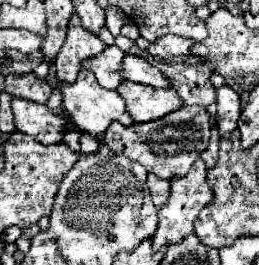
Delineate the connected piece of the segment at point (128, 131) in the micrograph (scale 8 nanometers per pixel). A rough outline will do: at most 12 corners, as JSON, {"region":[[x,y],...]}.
{"region":[[192,105],[102,135],[160,179],[184,177],[208,147],[212,115]]}

